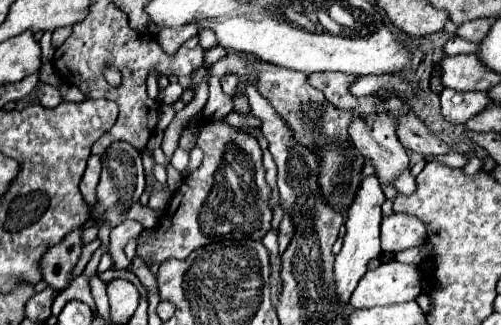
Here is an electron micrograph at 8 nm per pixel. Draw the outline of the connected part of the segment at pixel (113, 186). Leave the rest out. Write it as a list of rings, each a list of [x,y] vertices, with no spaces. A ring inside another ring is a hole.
[[[117,141],[103,153],[101,161],[103,161],[103,171],[101,171],[101,179],[97,185],[97,205],[93,207],[91,219],[97,225],[101,225],[101,221],[105,219],[109,223],[109,227],[123,223],[125,219],[133,219],[133,221],[141,223],[143,227],[155,227],[161,217],[159,211],[153,211],[139,203],[139,197],[145,191],[141,153],[133,145],[129,145],[125,141]]]

